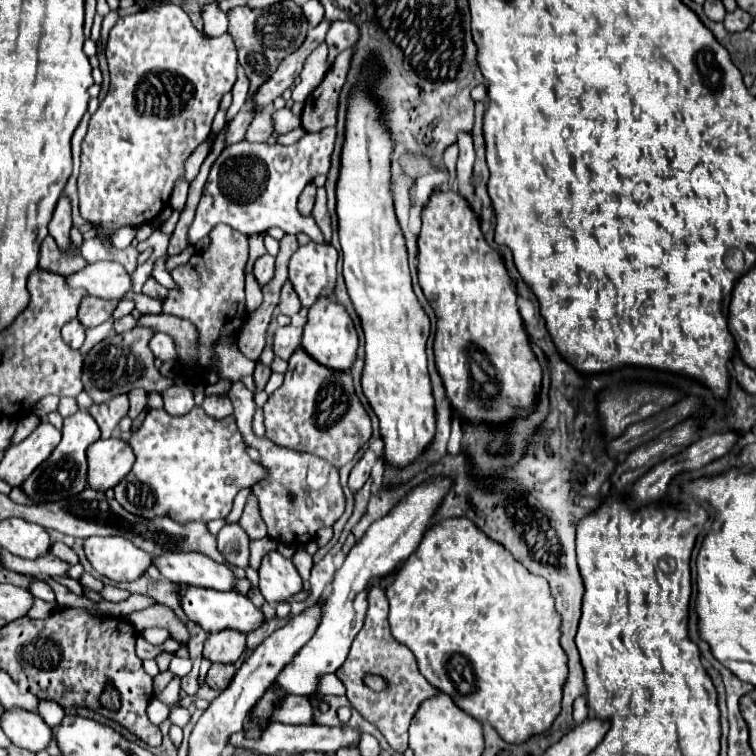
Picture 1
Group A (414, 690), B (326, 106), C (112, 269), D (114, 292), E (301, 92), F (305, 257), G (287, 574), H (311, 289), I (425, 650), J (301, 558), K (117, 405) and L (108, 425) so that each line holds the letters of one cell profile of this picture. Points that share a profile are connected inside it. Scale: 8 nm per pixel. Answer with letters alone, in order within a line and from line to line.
A
B
C D
E
F H
G
I
J
K L

